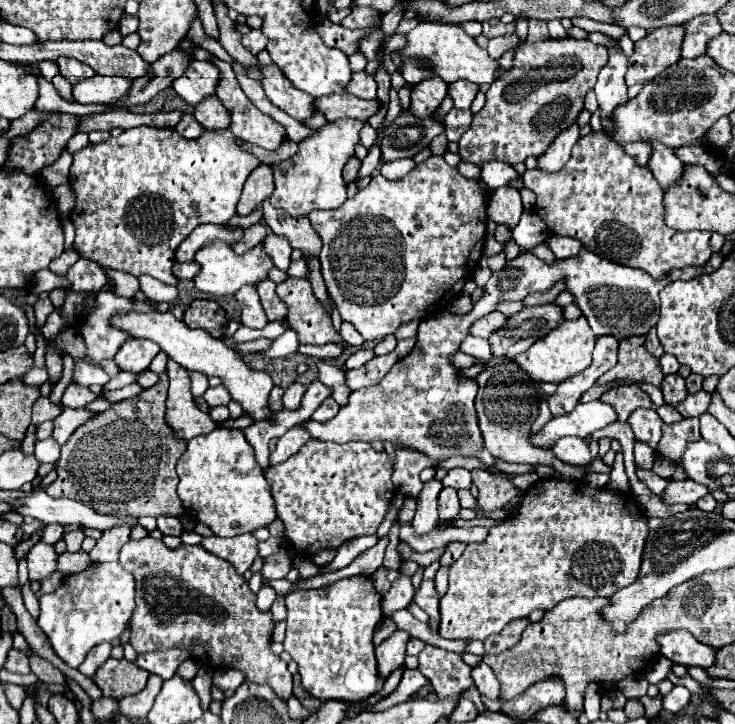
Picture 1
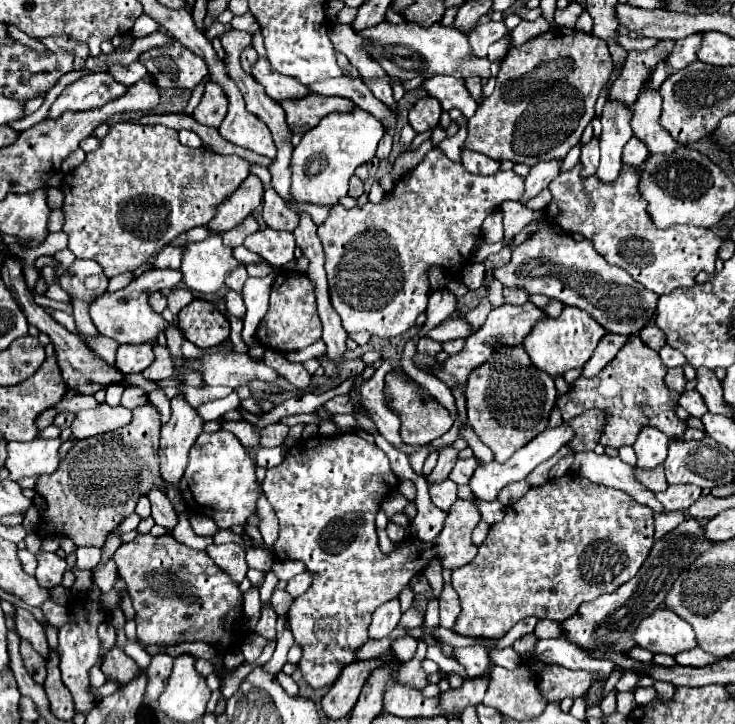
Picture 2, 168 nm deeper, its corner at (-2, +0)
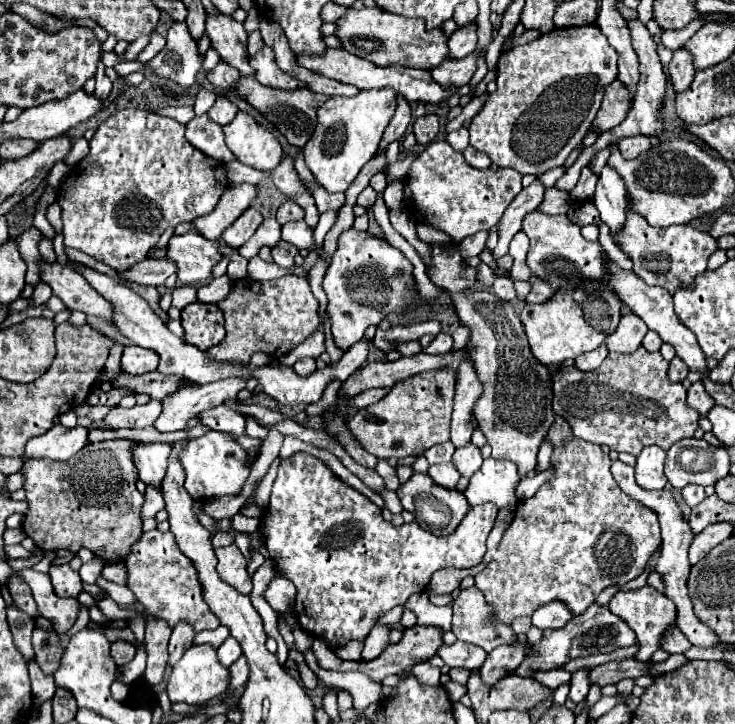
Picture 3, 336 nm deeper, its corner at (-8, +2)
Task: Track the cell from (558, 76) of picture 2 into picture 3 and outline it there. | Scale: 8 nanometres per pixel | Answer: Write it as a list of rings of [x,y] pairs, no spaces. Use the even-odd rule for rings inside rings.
[[[595,24],[577,28],[555,28],[535,42],[509,48],[497,62],[497,90],[489,96],[483,110],[469,126],[471,146],[485,152],[493,164],[501,168],[515,168],[521,174],[541,176],[543,172],[563,166],[573,148],[589,132],[607,84],[617,78],[617,52]]]

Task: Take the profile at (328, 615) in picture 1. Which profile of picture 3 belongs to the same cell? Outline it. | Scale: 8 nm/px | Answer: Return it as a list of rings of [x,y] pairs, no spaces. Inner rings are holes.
[[[297,452],[279,464],[271,502],[261,518],[261,532],[265,534],[265,546],[277,572],[297,586],[297,600],[291,612],[297,624],[305,632],[319,636],[329,650],[335,652],[351,640],[365,640],[369,630],[387,610],[405,604],[411,594],[427,590],[431,574],[439,568],[471,568],[479,564],[495,516],[495,504],[471,506],[457,530],[449,536],[435,536],[417,522],[395,528],[381,518],[379,506],[335,476],[323,460],[307,452]]]

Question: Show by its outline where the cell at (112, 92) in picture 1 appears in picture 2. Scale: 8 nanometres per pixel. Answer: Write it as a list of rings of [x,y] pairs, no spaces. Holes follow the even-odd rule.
[[[107,72],[85,74],[57,96],[57,100],[49,108],[47,118],[57,120],[65,112],[85,112],[101,108],[105,106],[105,102],[111,102],[125,94],[125,90],[127,86],[115,82]]]

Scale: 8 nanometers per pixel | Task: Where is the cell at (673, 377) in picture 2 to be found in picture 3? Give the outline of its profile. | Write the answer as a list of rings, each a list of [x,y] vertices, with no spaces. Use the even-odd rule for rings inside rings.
[[[681,358],[671,360],[671,364],[669,364],[669,380],[671,382],[683,382],[687,378],[687,372],[689,372],[689,368],[683,364]]]

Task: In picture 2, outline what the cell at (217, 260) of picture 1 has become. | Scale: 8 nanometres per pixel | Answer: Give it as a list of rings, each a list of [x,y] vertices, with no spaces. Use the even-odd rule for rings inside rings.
[[[209,236],[203,242],[185,246],[179,270],[189,290],[213,294],[225,284],[227,272],[239,264],[231,248],[221,242],[221,236]]]

